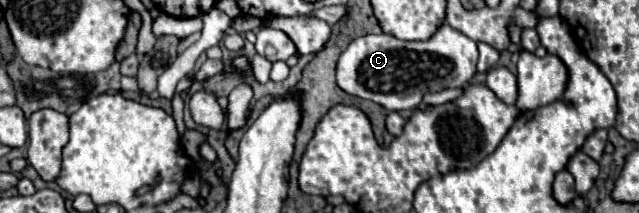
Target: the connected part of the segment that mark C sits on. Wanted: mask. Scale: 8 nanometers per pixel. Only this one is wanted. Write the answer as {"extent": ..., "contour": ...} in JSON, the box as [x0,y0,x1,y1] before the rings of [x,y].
{"extent":[338,23,478,111],"contour":[[[442,23],[426,41],[402,41],[388,33],[356,37],[338,59],[338,85],[342,91],[380,103],[388,111],[418,109],[426,93],[462,87],[476,75],[478,47],[464,33]]]}

